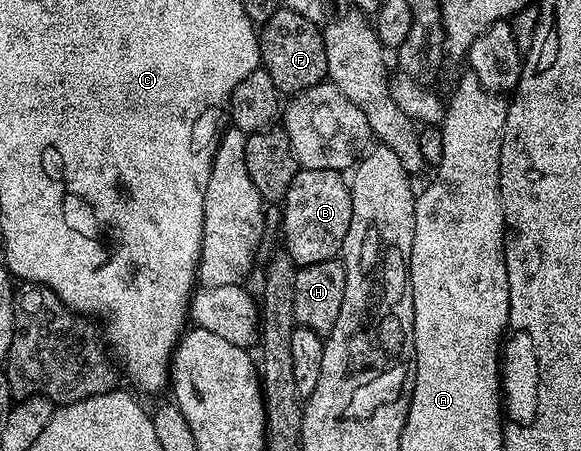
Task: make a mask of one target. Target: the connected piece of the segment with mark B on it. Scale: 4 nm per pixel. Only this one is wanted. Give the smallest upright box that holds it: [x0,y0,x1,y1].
[282,168,352,266]

